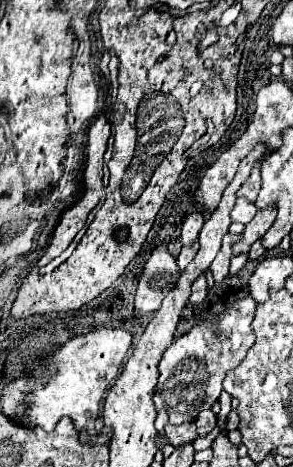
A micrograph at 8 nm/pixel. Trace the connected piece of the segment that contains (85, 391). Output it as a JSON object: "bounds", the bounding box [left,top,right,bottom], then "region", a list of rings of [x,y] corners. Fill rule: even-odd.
{"bounds":[29,329,131,435],"region":[[[99,329],[99,331],[91,331],[91,333],[85,333],[81,337],[73,337],[69,341],[65,341],[47,361],[47,365],[43,367],[37,367],[33,373],[31,373],[31,419],[29,419],[29,425],[41,425],[43,429],[51,431],[55,427],[55,423],[61,419],[61,417],[71,417],[75,427],[77,429],[87,429],[91,435],[93,435],[93,423],[99,415],[99,409],[101,409],[101,399],[103,399],[103,393],[113,385],[113,381],[117,379],[119,375],[119,369],[121,369],[121,363],[127,355],[131,347],[131,335],[123,329]]]}

